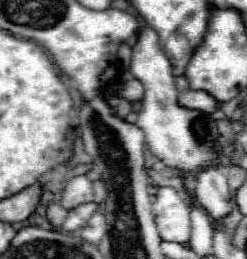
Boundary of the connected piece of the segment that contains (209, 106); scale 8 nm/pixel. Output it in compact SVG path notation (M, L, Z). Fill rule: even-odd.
M185 76L177 78L177 92L179 92L179 104L185 108L195 108L195 110L201 110L207 114L211 114L219 108L217 100L213 100L213 96L209 96L209 92L191 90Z

